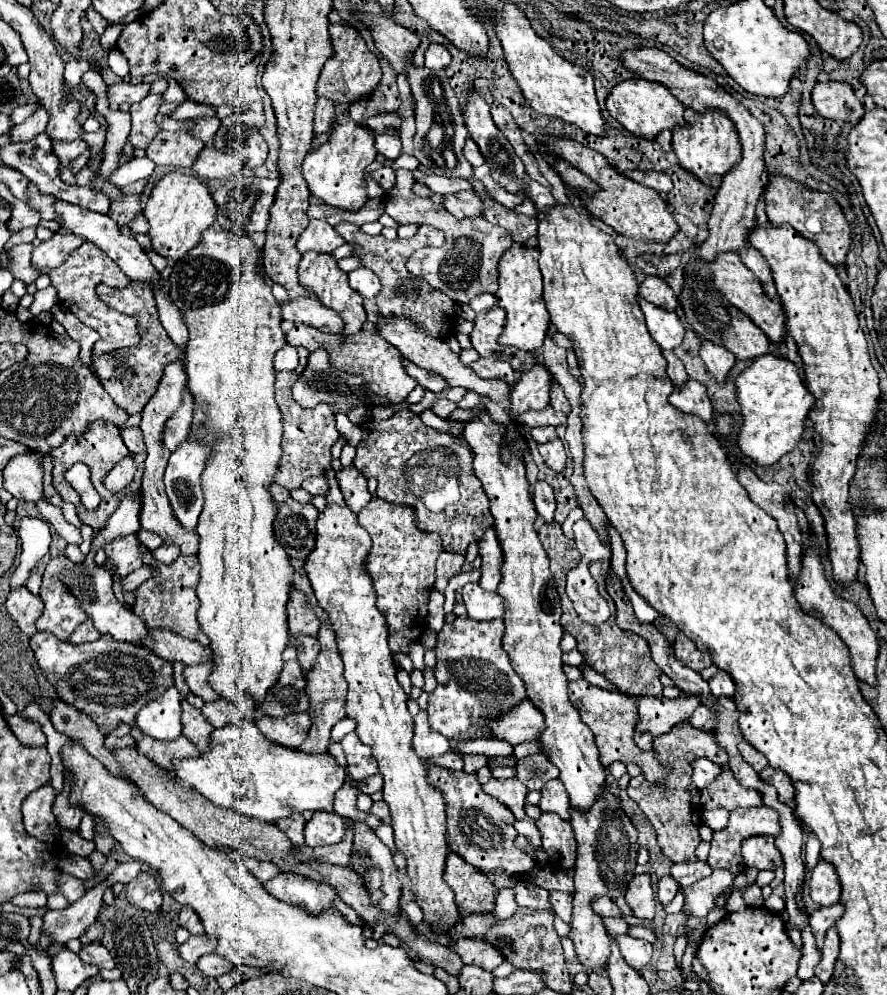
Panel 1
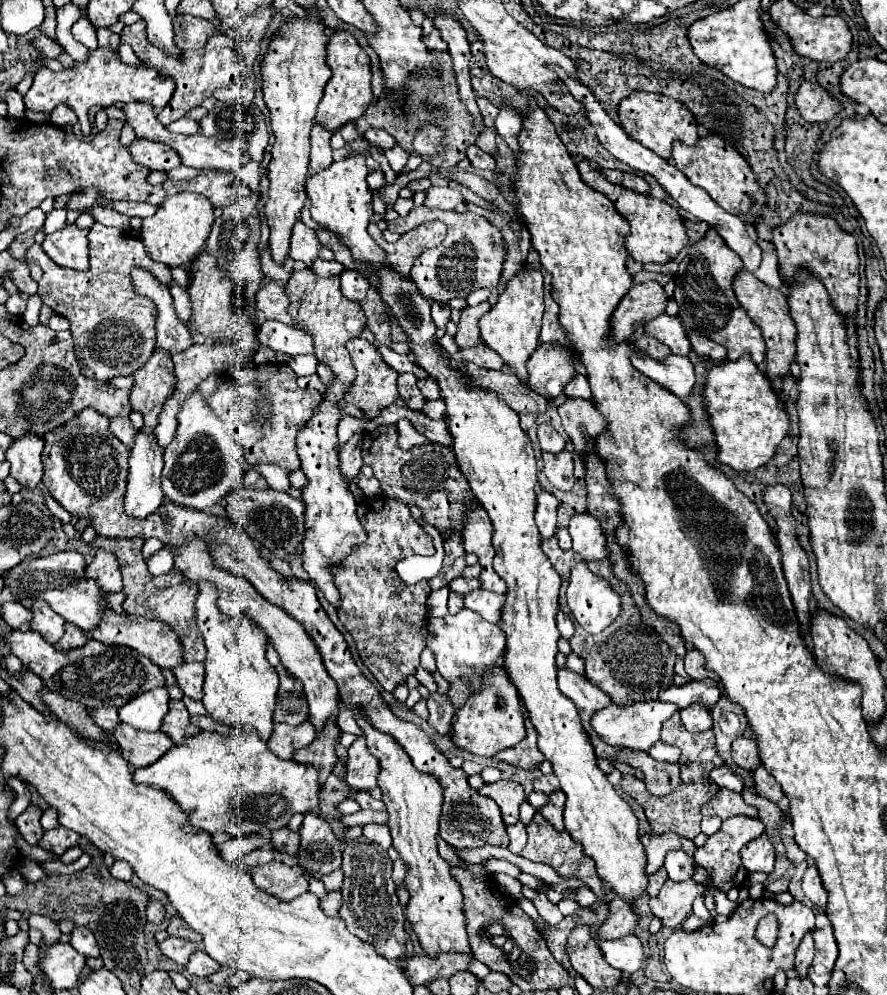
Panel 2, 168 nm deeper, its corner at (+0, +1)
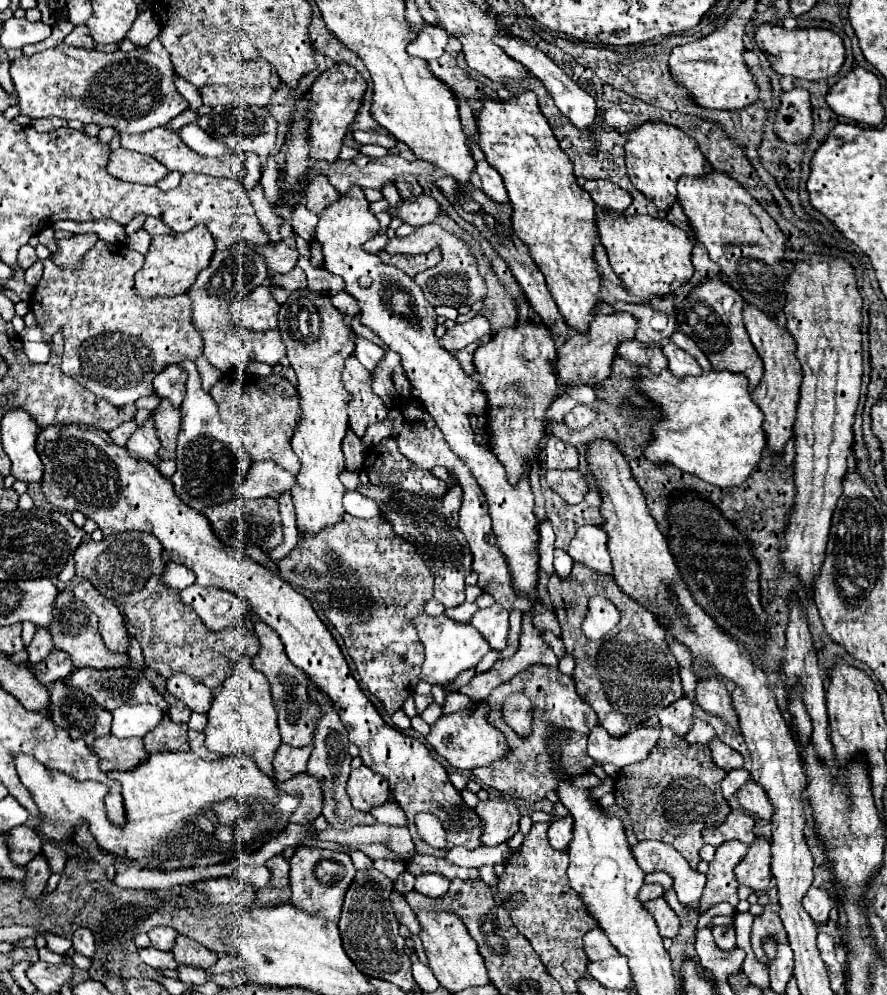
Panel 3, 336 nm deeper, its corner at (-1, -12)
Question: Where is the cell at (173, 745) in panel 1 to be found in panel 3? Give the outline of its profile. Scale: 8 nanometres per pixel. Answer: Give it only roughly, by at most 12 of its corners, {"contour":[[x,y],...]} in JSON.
{"contour":[[102,736],[100,770],[128,770],[148,758],[142,738]]}

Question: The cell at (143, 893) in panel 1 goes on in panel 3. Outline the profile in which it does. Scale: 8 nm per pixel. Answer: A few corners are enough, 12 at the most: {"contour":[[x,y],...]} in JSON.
{"contour":[[166,926],[148,932],[152,946],[172,952],[178,932]]}

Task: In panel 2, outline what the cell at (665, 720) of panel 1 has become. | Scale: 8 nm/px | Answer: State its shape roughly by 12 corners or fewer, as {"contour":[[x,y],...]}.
{"contour":[[663,701],[609,705],[593,715],[597,735],[649,751],[679,707]]}

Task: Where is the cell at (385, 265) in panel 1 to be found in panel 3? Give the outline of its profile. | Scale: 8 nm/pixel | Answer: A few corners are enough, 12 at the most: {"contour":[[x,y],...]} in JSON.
{"contour":[[440,252],[396,258],[412,278],[440,262]]}

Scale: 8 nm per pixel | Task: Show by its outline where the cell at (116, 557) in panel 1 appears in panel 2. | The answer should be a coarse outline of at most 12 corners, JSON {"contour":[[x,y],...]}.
{"contour":[[97,549],[85,575],[97,579],[103,593],[123,589],[113,551]]}

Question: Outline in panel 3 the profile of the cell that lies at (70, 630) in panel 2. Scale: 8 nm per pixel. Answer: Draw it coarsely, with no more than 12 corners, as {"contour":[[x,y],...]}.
{"contour":[[54,650],[30,666],[40,684],[66,678],[74,670],[66,652]]}

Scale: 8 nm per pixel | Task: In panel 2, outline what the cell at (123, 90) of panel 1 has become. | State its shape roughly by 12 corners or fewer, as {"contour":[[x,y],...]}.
{"contour":[[91,51],[75,69],[39,69],[23,101],[51,113],[67,103],[82,133],[89,107],[165,107],[175,83],[149,65]]}

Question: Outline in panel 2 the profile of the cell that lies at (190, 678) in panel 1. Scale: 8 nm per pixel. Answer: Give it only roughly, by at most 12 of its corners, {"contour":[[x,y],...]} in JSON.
{"contour":[[203,663],[173,669],[177,685],[191,699],[203,695]]}

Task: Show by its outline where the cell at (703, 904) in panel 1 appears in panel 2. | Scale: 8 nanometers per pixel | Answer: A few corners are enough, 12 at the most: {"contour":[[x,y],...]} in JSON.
{"contour":[[667,879],[649,907],[667,927],[679,927],[705,887]]}

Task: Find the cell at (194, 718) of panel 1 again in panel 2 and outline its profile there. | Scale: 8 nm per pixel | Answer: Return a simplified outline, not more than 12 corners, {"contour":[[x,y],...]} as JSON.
{"contour":[[169,701],[163,731],[179,745],[201,733],[183,701]]}

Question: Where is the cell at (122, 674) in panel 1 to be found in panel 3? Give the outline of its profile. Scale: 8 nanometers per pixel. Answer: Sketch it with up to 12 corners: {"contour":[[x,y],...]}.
{"contour":[[128,666],[80,668],[68,684],[106,710],[152,704],[168,714],[168,702]]}

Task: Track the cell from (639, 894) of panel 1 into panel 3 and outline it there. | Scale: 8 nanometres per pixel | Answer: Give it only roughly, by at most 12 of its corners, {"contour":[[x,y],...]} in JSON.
{"contour":[[600,928],[584,936],[584,952],[590,962],[616,956]]}

